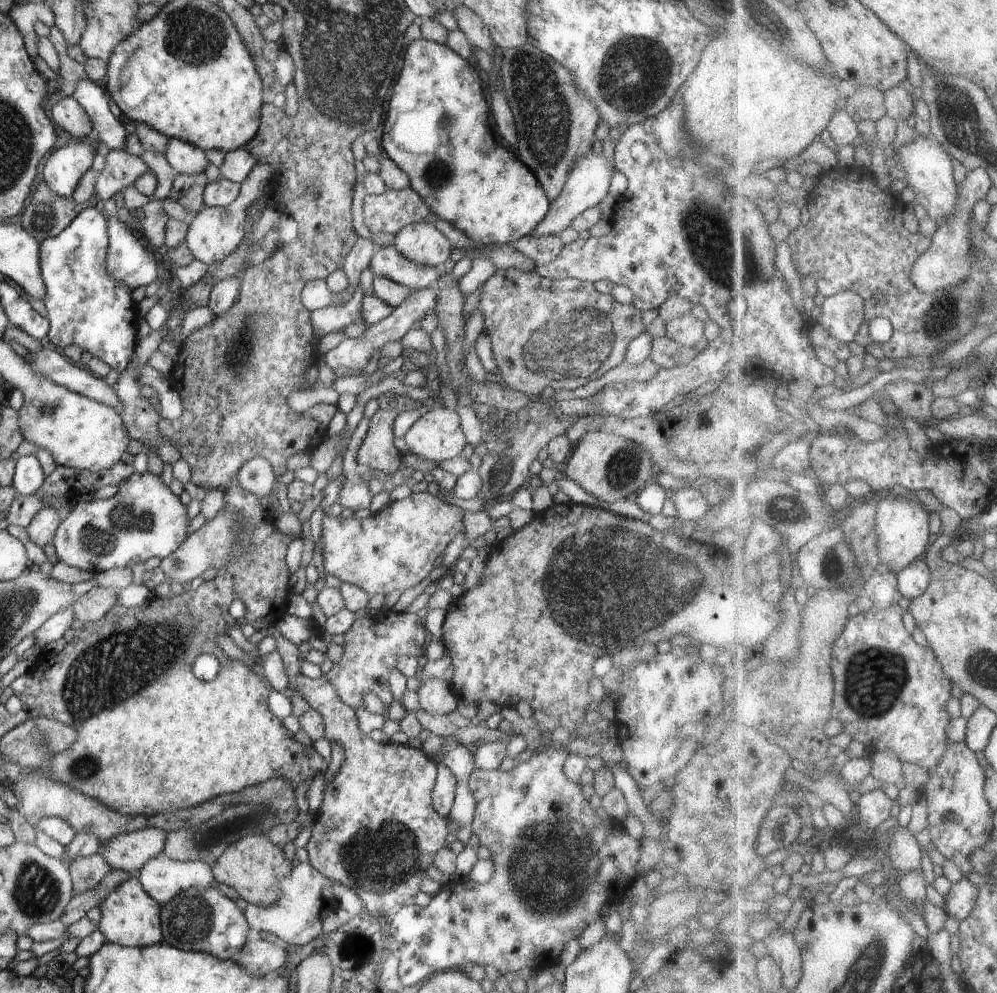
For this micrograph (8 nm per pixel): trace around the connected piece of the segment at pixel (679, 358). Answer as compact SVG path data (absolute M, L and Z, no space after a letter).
M656 337L652 340L649 359L658 368L670 369L688 364L698 354L698 349L695 346L684 346L670 338Z

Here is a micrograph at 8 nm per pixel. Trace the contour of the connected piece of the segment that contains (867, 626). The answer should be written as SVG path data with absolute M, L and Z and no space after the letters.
M900 604L888 610L874 606L867 612L860 612L850 617L846 632L834 646L834 674L838 686L834 718L842 720L846 724L846 731L854 739L863 742L868 752L892 750L902 758L902 762L911 762L930 772L941 765L946 752L953 744L948 736L948 726L952 722L948 702L954 696L956 684L954 679L946 674L931 645L918 644L918 640L910 634L910 630L904 624L906 611Z

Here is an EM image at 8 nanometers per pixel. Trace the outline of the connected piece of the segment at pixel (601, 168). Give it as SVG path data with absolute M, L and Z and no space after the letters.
M590 150L584 156L580 156L574 162L562 192L551 202L548 214L542 218L542 222L538 222L538 226L534 226L534 230L530 232L529 236L533 239L540 236L560 236L562 230L571 226L574 218L587 208L595 207L608 194L610 180L615 171L615 166L612 166L610 160L603 153L597 154Z

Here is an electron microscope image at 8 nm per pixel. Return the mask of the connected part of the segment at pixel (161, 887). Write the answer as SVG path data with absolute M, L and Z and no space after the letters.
M159 855L142 866L138 876L142 888L161 906L188 888L210 888L215 885L212 865L204 860L172 860Z

